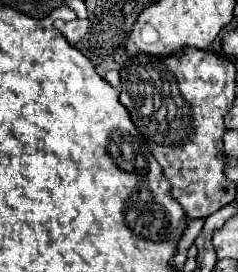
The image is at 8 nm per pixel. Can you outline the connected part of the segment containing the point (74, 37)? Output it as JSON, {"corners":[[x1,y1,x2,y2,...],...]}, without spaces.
{"corners":[[55,20,55,28,67,38,69,44,77,44,79,40,83,40,83,36,87,34,89,30,89,20,71,20,71,22,65,22,65,20]]}

